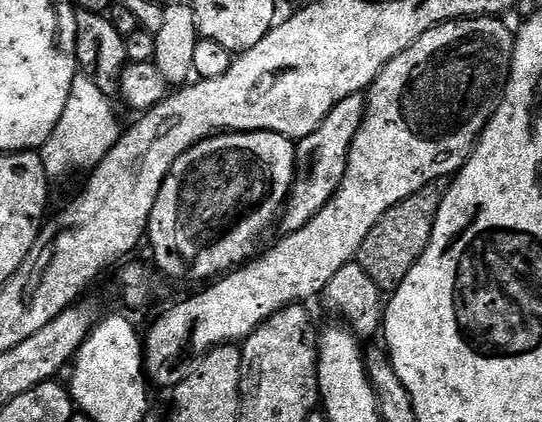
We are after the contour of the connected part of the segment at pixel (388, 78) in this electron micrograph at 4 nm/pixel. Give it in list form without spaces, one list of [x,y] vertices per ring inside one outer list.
[[[478,16],[467,20],[448,20],[446,24],[435,26],[431,30],[427,30],[427,34],[423,34],[414,44],[407,46],[407,50],[403,50],[395,58],[391,58],[383,66],[383,70],[374,78],[372,84],[367,89],[365,96],[365,116],[361,119],[359,130],[355,134],[355,138],[351,142],[351,150],[349,151],[349,161],[345,166],[345,173],[339,182],[339,186],[335,190],[333,197],[329,199],[327,204],[305,226],[294,232],[282,235],[282,240],[278,242],[274,248],[269,248],[260,253],[256,258],[224,273],[220,278],[214,279],[212,282],[206,283],[202,292],[197,292],[194,296],[186,298],[182,304],[177,304],[174,308],[169,308],[153,325],[149,328],[149,333],[143,336],[143,371],[150,385],[158,384],[161,388],[172,390],[177,385],[184,382],[191,375],[193,369],[197,367],[197,363],[205,356],[209,349],[216,348],[223,344],[231,344],[234,342],[244,342],[246,338],[258,328],[263,321],[271,318],[271,314],[275,314],[283,308],[289,307],[291,304],[300,304],[309,302],[312,296],[320,297],[324,293],[327,282],[331,280],[339,272],[343,270],[343,266],[354,263],[357,259],[357,251],[363,246],[363,242],[367,238],[367,234],[371,234],[373,227],[379,222],[379,218],[383,218],[383,214],[387,214],[387,210],[391,210],[399,202],[403,202],[411,194],[415,194],[419,190],[430,187],[440,176],[446,178],[452,177],[461,171],[461,167],[465,165],[465,161],[469,158],[469,153],[473,151],[481,131],[488,124],[493,116],[493,109],[499,103],[499,93],[502,91],[503,85],[507,80],[509,71],[509,62],[513,55],[514,33],[509,32],[509,28],[504,24],[504,19],[494,18],[492,16]]]

